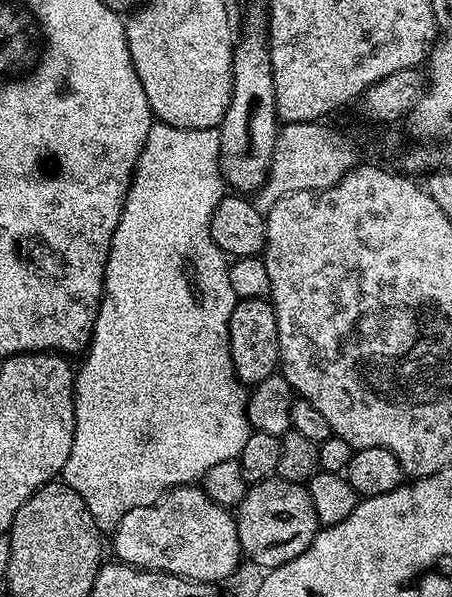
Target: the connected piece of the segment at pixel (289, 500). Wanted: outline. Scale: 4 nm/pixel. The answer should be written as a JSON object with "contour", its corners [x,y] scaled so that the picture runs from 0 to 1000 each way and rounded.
{"contour":[[[617,801],[564,806],[518,863],[538,930],[577,945],[584,955],[613,951],[659,935],[659,928],[690,913],[704,889],[695,841],[686,841],[679,816]]]}

